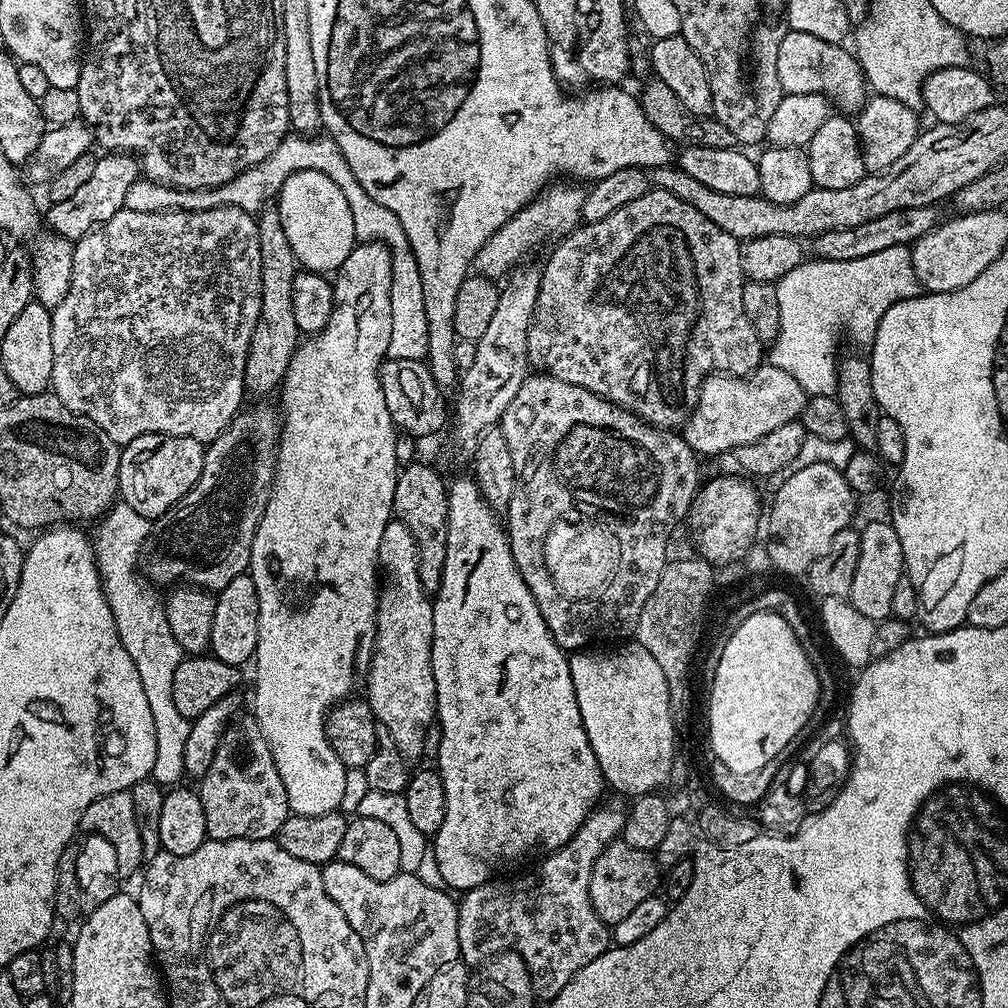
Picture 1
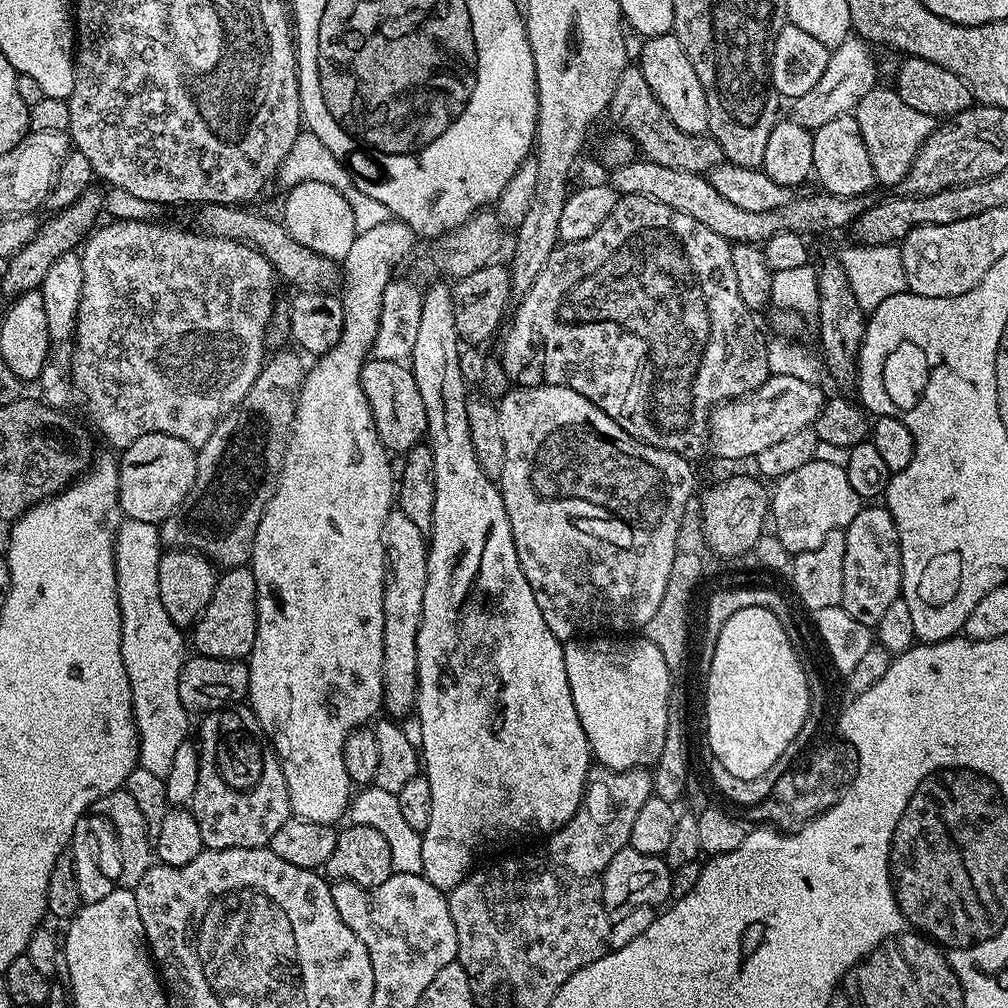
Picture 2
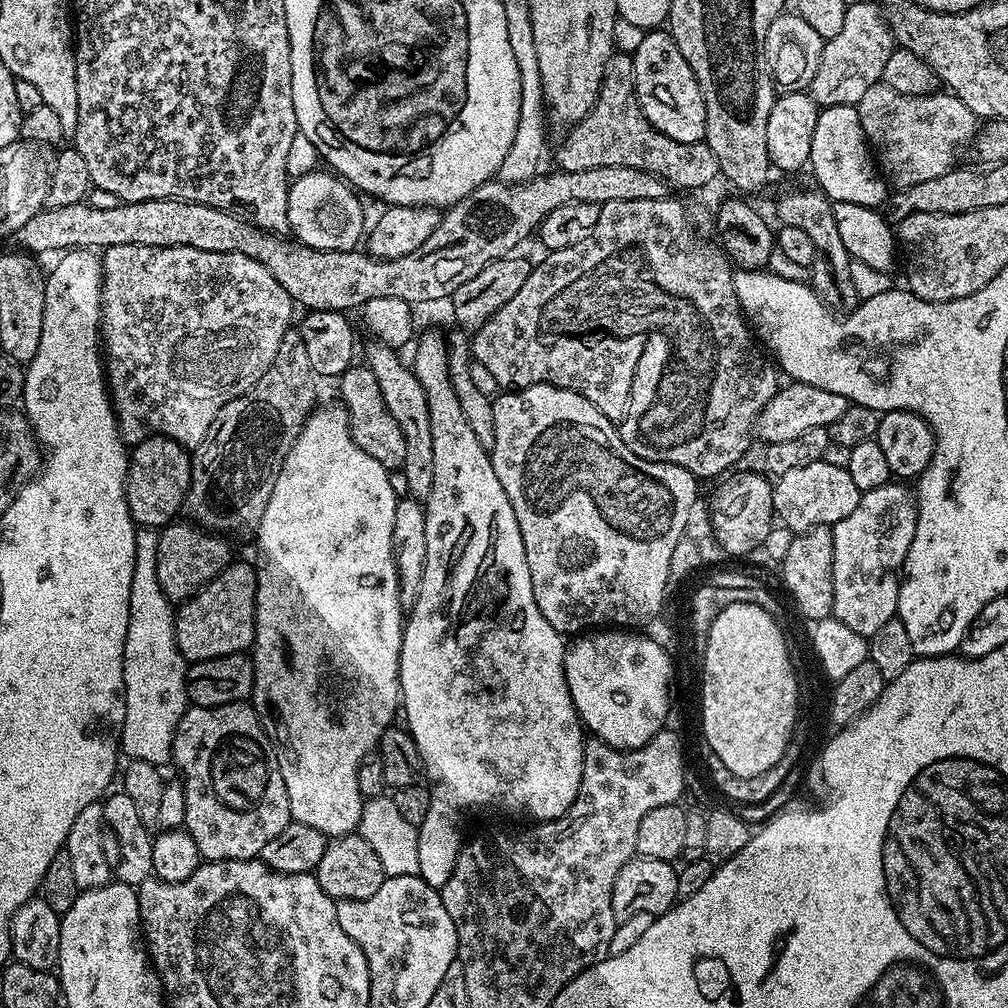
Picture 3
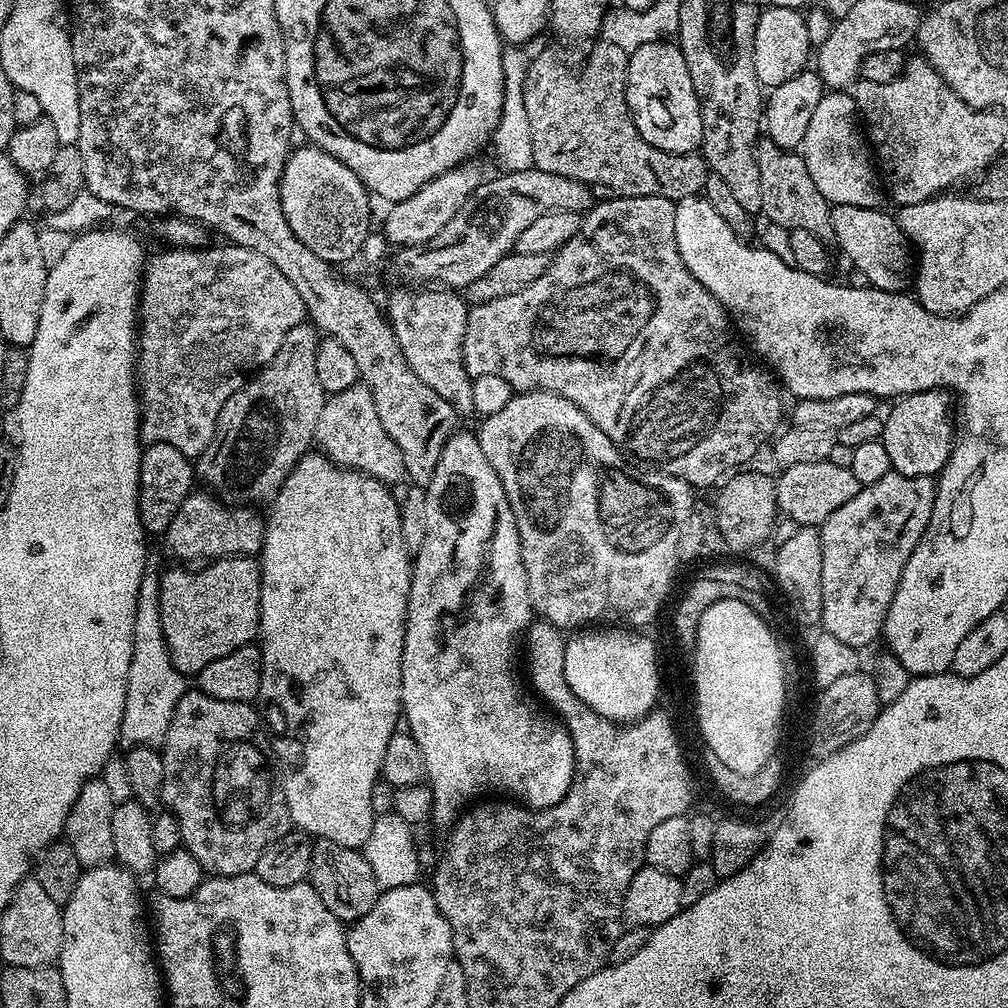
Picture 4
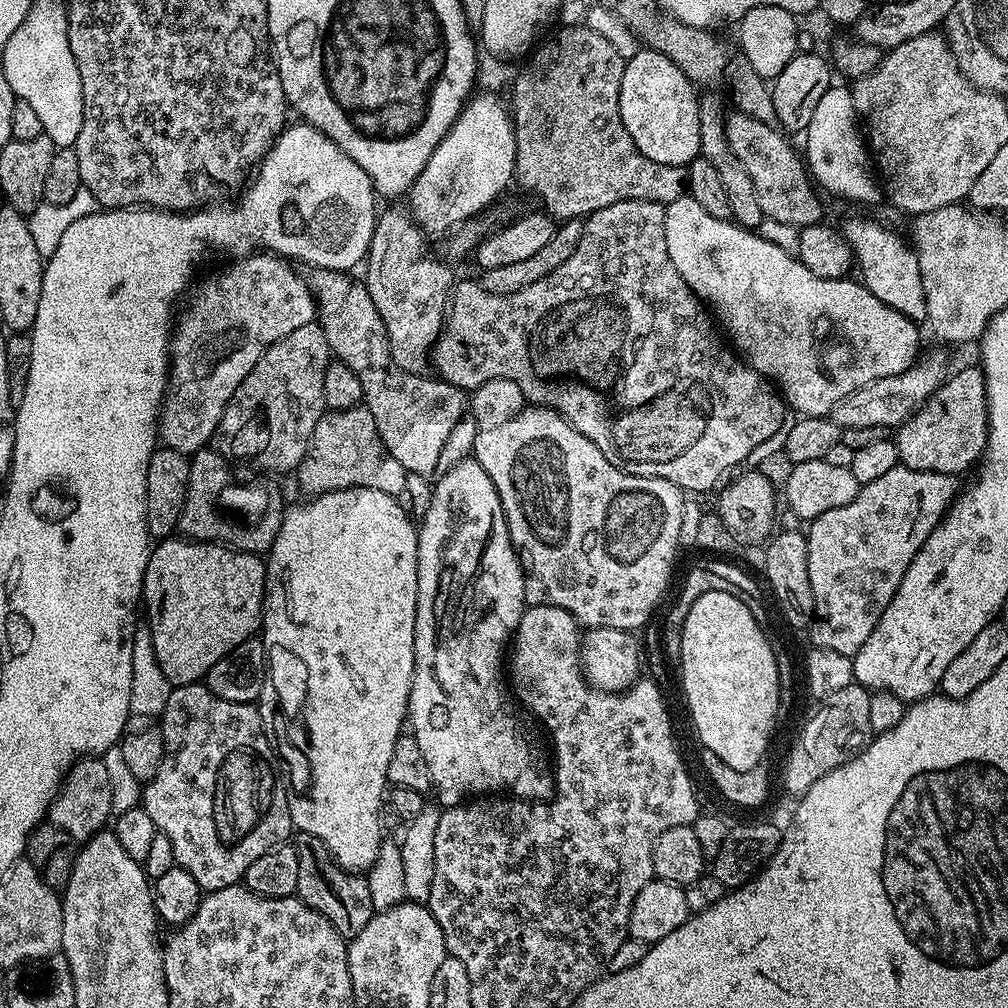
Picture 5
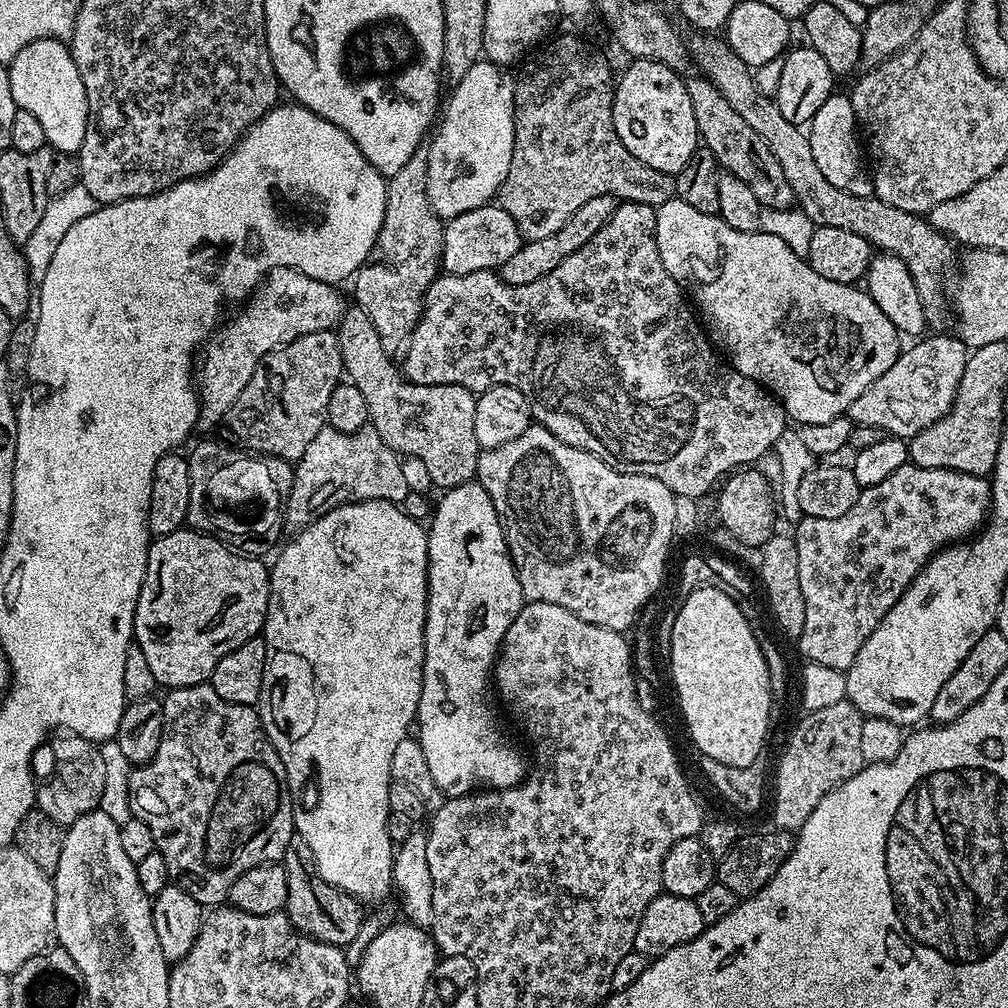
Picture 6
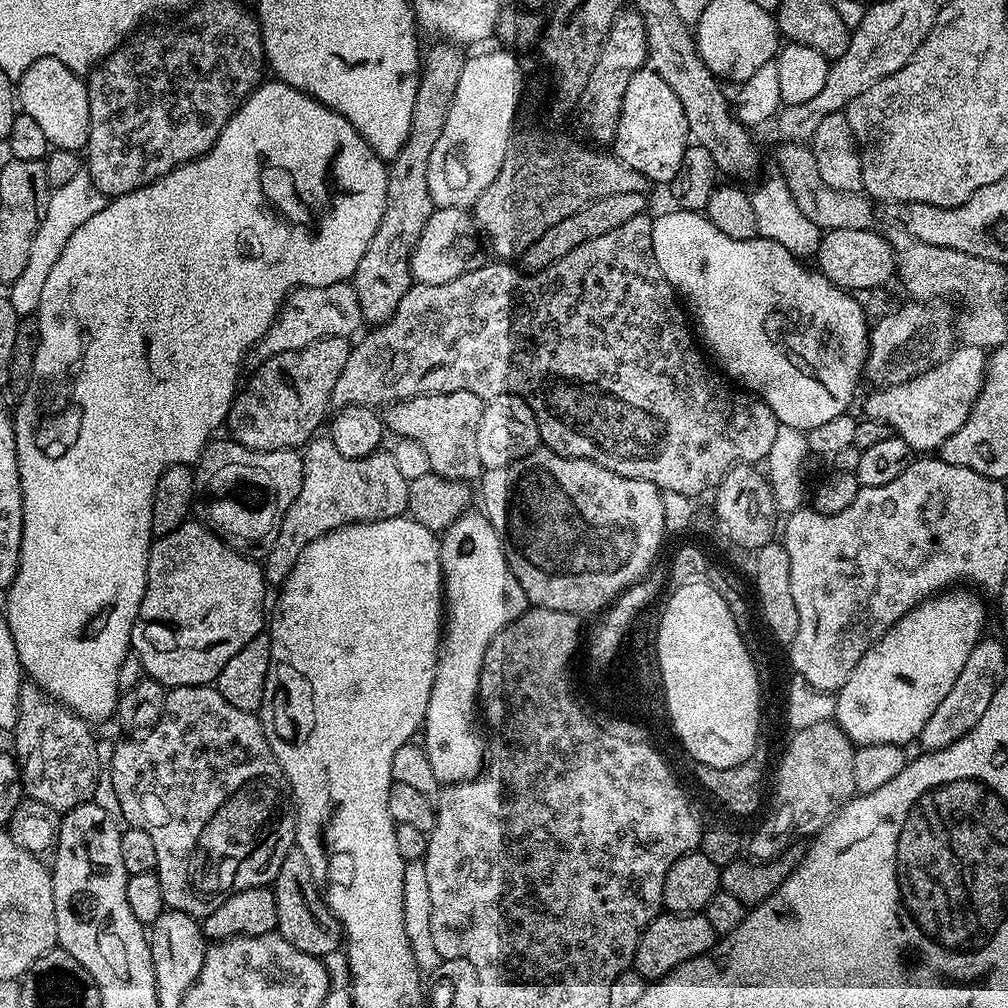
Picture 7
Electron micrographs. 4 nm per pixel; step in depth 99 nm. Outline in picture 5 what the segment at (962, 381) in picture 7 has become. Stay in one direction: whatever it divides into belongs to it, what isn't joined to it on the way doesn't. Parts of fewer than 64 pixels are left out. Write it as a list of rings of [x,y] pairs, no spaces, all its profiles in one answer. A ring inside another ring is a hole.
[[[925,351],[916,363],[902,374],[878,378],[846,394],[842,402],[833,406],[830,418],[842,430],[850,426],[882,426],[889,430],[899,428],[945,384],[950,376],[947,354],[927,352]]]

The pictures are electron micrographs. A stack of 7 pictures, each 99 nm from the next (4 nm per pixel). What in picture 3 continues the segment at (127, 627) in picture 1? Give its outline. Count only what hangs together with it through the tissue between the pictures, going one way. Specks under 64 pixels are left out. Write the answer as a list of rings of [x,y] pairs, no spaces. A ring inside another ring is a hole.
[[[140,528],[136,533],[136,561],[134,578],[130,586],[130,618],[124,643],[124,701],[126,718],[120,735],[120,747],[125,757],[157,766],[167,765],[172,758],[172,743],[178,730],[182,714],[190,706],[186,682],[188,681],[188,664],[184,655],[178,650],[176,641],[176,617],[174,604],[162,594],[158,586],[158,538],[155,528]]]

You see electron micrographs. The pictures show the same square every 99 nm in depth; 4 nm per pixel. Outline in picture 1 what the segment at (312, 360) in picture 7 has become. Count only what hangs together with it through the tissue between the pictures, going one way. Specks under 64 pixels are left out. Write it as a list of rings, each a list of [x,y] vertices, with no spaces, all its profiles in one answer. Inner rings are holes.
[[[256,402],[253,408],[245,407],[237,412],[228,429],[205,447],[202,474],[198,474],[198,482],[169,512],[152,521],[152,529],[140,547],[138,568],[145,581],[156,586],[176,586],[187,581],[193,588],[218,594],[230,582],[234,582],[234,578],[249,571],[254,534],[266,510],[276,477],[276,451],[280,445],[282,423],[277,405],[264,403],[268,402]]]

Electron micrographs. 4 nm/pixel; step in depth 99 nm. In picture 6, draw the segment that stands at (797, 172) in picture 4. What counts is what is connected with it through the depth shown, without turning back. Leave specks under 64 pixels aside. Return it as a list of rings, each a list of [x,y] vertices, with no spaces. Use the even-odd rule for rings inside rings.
[[[699,74],[693,75],[693,77],[693,80],[687,81],[688,93],[690,94],[690,106],[694,106],[694,122],[700,131],[703,147],[708,148],[710,154],[714,154],[717,165],[723,171],[742,178],[742,182],[746,182],[746,186],[750,186],[750,191],[754,194],[754,198],[758,198],[761,206],[764,208],[793,207],[794,190],[790,190],[790,182],[786,182],[786,174],[782,174],[782,166],[778,166],[778,158],[774,158],[774,154],[770,154],[770,146],[766,146],[766,142],[762,142],[762,138],[758,138],[758,134],[754,134],[754,130],[750,130],[750,126],[746,126],[746,122],[742,122],[742,117],[731,108],[730,102],[726,102],[726,98],[722,98],[722,94],[718,94],[718,90],[710,81],[705,80]]]

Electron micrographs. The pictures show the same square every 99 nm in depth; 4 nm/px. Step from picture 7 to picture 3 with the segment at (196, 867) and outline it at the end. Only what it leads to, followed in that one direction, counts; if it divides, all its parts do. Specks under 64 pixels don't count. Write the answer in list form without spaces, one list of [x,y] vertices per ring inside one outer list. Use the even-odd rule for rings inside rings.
[[[251,703],[209,708],[189,706],[182,714],[174,734],[171,763],[176,764],[180,771],[178,776],[186,794],[184,828],[190,838],[198,842],[198,850],[205,861],[255,860],[266,842],[278,838],[278,834],[282,834],[282,830],[293,823],[290,798],[286,798],[286,782],[282,782],[276,749]]]

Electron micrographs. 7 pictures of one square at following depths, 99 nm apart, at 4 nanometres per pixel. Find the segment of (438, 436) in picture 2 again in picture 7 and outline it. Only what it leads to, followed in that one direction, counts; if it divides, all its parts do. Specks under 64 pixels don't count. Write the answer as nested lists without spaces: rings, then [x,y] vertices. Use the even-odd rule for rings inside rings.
[[[469,510],[447,528],[443,533],[440,542],[440,561],[444,563],[444,595],[446,597],[446,631],[442,636],[442,647],[440,650],[440,663],[436,666],[436,681],[432,687],[433,692],[430,694],[430,702],[428,703],[428,714],[424,719],[424,726],[422,729],[422,746],[426,750],[426,754],[430,758],[430,764],[434,769],[434,776],[438,778],[441,785],[447,786],[449,784],[459,784],[462,780],[473,780],[474,777],[480,775],[482,769],[486,764],[486,744],[482,739],[482,732],[476,729],[476,720],[478,724],[478,693],[480,690],[480,675],[482,674],[482,662],[486,650],[490,646],[492,637],[497,636],[499,632],[507,626],[512,624],[523,614],[529,607],[526,594],[522,590],[522,586],[518,582],[518,578],[514,578],[514,574],[508,568],[508,556],[504,552],[504,545],[502,543],[501,533],[496,531],[496,527],[488,521],[487,516],[481,514],[476,510]]]

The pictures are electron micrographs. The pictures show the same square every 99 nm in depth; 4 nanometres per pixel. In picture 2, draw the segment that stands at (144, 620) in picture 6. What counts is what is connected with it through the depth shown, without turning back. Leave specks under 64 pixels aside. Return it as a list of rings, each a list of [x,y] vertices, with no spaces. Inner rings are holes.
[[[251,567],[227,569],[217,579],[210,602],[190,632],[190,644],[201,656],[244,660],[252,652],[256,637],[256,579]]]

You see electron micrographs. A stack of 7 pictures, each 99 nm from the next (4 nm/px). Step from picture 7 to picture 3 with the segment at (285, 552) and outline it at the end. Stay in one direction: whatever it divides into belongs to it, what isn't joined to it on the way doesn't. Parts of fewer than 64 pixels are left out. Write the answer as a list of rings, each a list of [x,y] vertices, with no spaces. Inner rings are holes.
[[[356,362],[339,376],[338,384],[340,384],[338,400],[348,412],[348,425],[354,442],[362,450],[366,450],[370,458],[378,458],[378,462],[382,462],[384,468],[403,469],[406,462],[406,438],[398,422],[394,422],[390,410],[386,410],[386,402],[382,402],[382,394],[378,390],[378,378],[374,378],[367,364]]]

